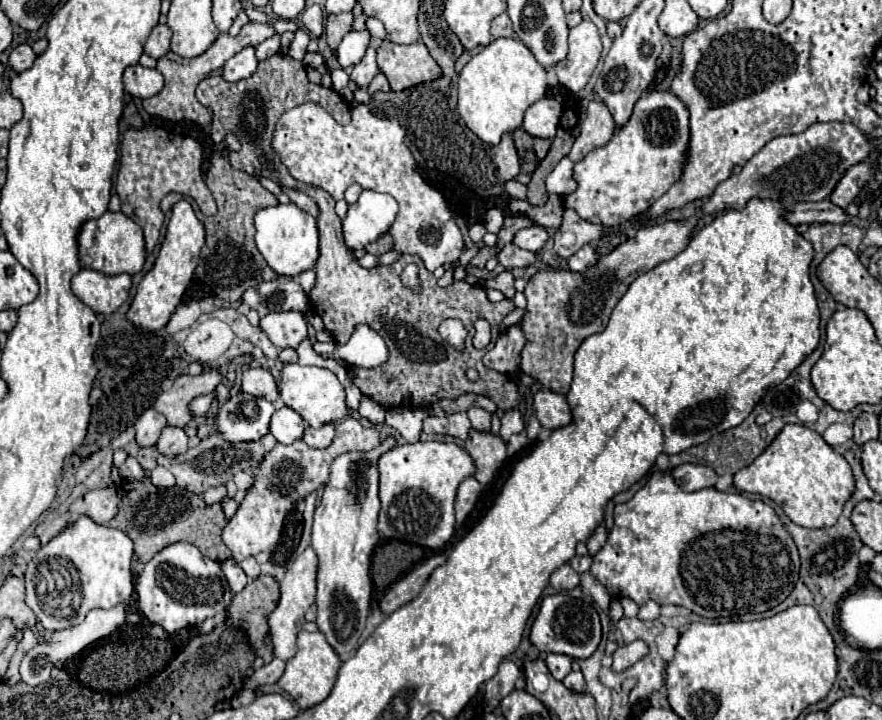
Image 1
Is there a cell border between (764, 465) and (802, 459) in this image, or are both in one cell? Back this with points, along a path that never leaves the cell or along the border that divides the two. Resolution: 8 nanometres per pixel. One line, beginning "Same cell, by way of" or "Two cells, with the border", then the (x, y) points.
Same cell, by way of (763, 467)

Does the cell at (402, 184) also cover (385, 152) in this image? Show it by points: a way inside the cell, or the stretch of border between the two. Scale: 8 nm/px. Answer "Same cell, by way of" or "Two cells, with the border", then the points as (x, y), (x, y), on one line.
Same cell, by way of (398, 166)

